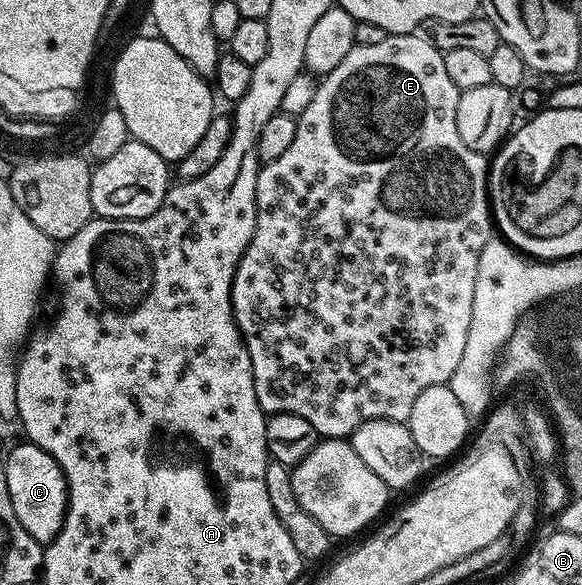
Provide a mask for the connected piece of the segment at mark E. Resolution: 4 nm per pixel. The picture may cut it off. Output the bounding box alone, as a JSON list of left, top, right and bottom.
[233,34,491,440]

